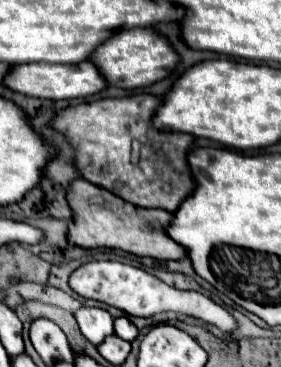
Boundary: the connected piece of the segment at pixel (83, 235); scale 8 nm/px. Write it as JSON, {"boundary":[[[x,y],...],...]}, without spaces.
{"boundary":[[[73,180],[67,190],[67,200],[75,214],[75,222],[69,230],[69,240],[81,248],[117,248],[135,256],[149,256],[155,260],[187,258],[187,250],[167,236],[167,228],[173,222],[173,212],[133,206],[121,200],[117,194],[87,180]]]}

